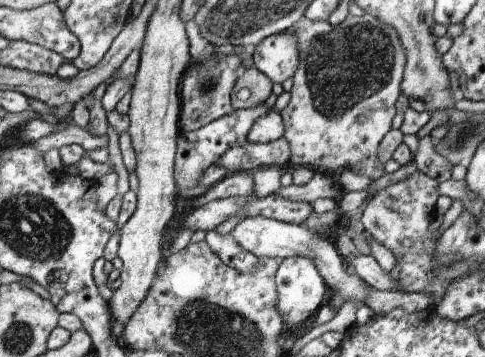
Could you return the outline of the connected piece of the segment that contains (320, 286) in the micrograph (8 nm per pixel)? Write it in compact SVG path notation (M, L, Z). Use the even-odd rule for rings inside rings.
M288 257L282 260L275 275L275 284L278 286L279 309L283 318L287 319L288 327L298 327L306 319L310 319L322 305L326 295L326 282L318 273L316 266L306 257Z

